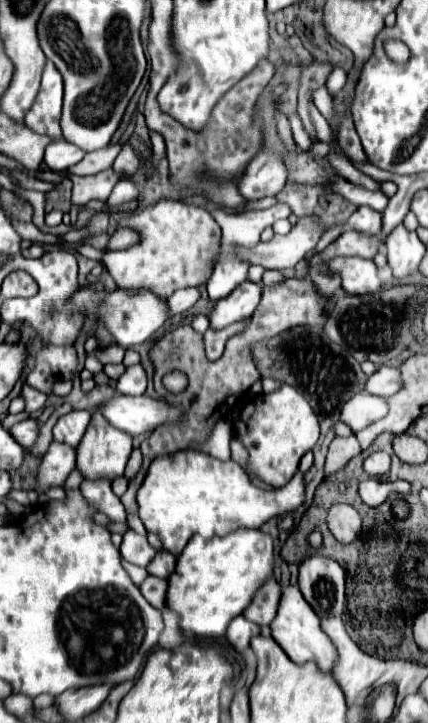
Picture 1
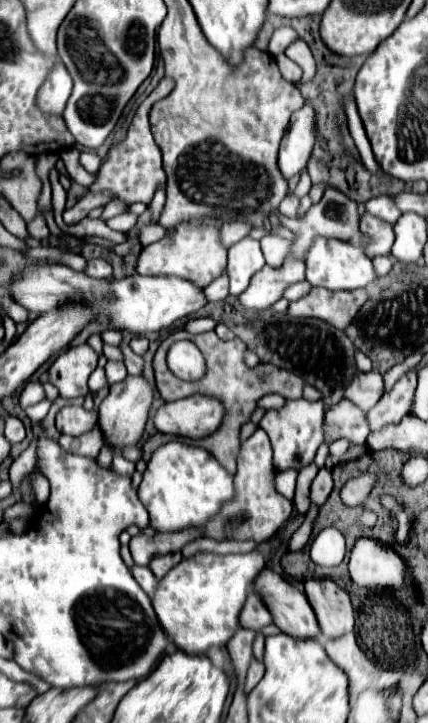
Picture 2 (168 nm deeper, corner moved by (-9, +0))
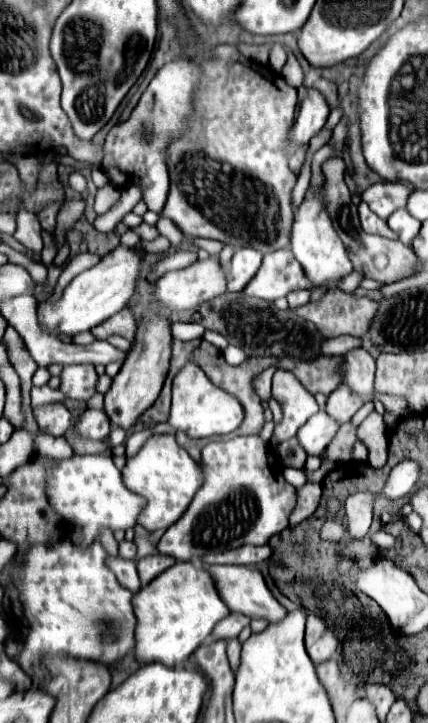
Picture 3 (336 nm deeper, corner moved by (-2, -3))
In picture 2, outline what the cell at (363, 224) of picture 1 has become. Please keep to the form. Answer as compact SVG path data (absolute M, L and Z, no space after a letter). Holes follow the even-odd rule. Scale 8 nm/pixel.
M381 194L381 196L375 196L375 198L367 200L367 212L375 214L383 220L389 220L389 224L395 224L397 218L401 216L401 210L397 208L391 194Z

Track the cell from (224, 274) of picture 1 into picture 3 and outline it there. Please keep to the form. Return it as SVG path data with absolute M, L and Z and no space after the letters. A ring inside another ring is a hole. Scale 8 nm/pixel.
M236 249L230 269L226 273L226 291L242 291L246 283L256 275L262 261L262 253L256 249Z

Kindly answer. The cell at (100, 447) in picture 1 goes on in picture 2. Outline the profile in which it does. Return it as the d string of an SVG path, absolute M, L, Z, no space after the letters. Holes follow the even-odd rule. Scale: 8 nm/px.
M127 376L123 382L111 384L107 398L99 406L99 428L105 434L105 442L119 452L129 444L137 444L139 438L143 436L153 398L155 398L153 384L149 384L143 376Z

